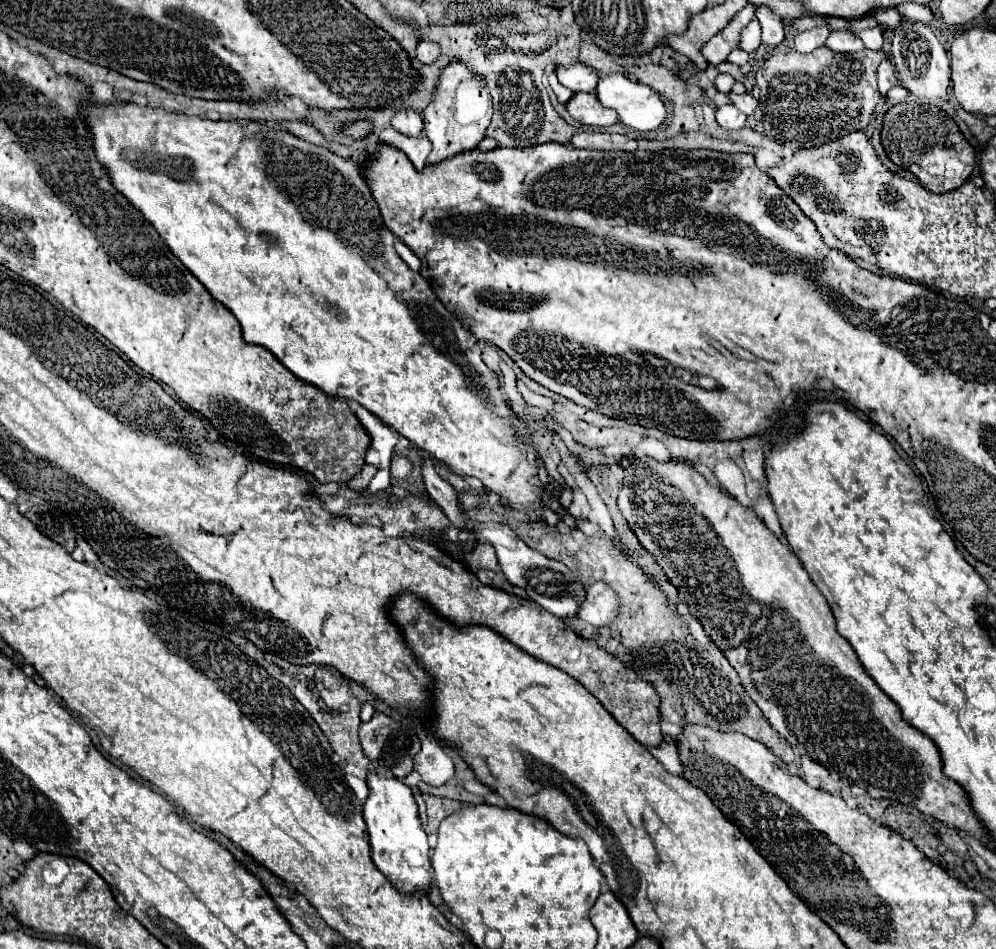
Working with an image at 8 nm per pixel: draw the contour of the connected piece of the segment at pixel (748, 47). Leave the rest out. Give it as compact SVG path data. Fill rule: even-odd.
M752 20L752 24L740 32L740 44L738 44L738 48L744 50L744 52L754 52L762 44L760 34L762 34L760 22Z

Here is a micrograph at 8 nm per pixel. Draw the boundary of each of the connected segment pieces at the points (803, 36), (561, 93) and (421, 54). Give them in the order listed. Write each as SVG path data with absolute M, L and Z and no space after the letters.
M818 26L818 28L806 30L806 32L798 32L798 34L794 36L796 50L798 50L798 52L812 52L812 50L824 46L828 34L830 34L830 30L828 30L826 26Z
M554 72L550 74L550 86L552 86L552 90L554 90L554 94L556 94L556 98L558 98L558 102L560 102L560 104L566 104L566 102L570 100L572 90L568 90L566 86L562 86L562 84L558 82L558 78L556 78L556 74L554 74Z
M422 40L416 48L416 60L420 64L432 64L438 58L438 54L440 54L440 50L438 50L438 44L434 44L434 42L424 42Z

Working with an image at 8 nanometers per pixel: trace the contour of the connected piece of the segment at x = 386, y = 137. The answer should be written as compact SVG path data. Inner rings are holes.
M386 128L378 136L378 140L388 142L392 146L398 146L408 156L408 160L416 166L416 170L424 168L426 158L430 154L430 140L428 140L428 136L424 132L420 136L404 136L398 130L394 130L394 128Z

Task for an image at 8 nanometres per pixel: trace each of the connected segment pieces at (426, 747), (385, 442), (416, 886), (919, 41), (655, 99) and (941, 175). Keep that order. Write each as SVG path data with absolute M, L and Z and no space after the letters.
M422 736L420 754L413 758L413 768L430 786L442 786L450 778L454 778L454 760L446 752L446 748L426 736Z
M348 402L350 410L356 414L358 422L362 424L362 428L366 430L366 434L370 436L370 446L366 450L366 464L374 464L378 466L378 474L372 478L370 486L380 486L380 484L390 484L390 458L394 452L394 446L398 444L400 434L396 434L394 430L384 428L384 424L380 420L376 420L376 416L372 412L366 412L364 408L358 406L358 402Z
M376 772L368 774L370 796L364 802L364 822L370 834L372 860L376 868L400 890L402 894L428 892L432 884L432 866L428 858L428 840L418 820L418 808L412 790L398 778L384 778Z
M896 8L876 10L872 16L880 24L886 24L888 28L896 28L896 34L892 38L892 62L898 72L900 84L916 98L938 98L948 102L950 100L950 60L948 60L948 52L944 50L936 34L920 22L900 20Z
M610 74L610 76L600 78L598 88L596 88L596 96L602 106L616 110L620 122L632 130L650 132L650 130L660 128L666 120L666 106L662 102L662 98L652 88L648 88L640 82L632 82L622 74Z
M920 102L898 104L886 112L882 124L882 146L896 166L912 172L924 188L934 194L960 188L970 178L976 164L974 148L964 140L956 122L940 108Z

